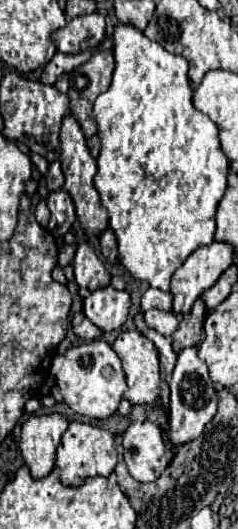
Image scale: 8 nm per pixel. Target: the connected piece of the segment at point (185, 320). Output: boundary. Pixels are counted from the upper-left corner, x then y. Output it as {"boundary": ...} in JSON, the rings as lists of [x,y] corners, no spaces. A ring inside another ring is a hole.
{"boundary":[[[197,299],[187,315],[181,317],[177,331],[173,333],[173,351],[179,353],[185,347],[199,345],[203,339],[203,321],[205,321],[207,307],[201,299]]]}

